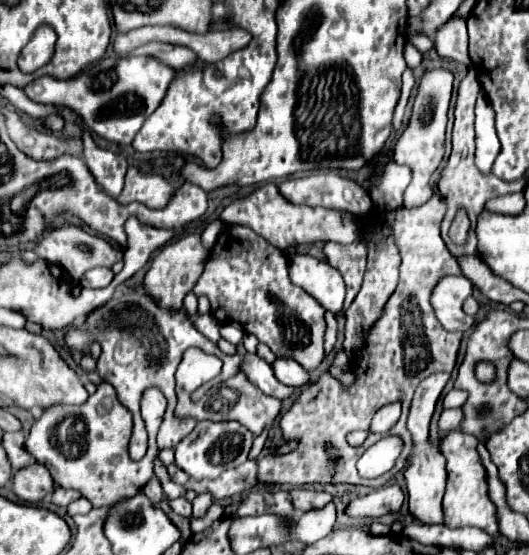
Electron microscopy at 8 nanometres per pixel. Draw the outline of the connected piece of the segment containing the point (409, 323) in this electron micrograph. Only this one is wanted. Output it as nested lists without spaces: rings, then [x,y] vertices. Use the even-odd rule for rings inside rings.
[[[434,194],[428,202],[424,202],[422,206],[418,208],[398,208],[398,210],[384,211],[379,210],[375,214],[375,219],[366,217],[362,219],[362,223],[359,223],[358,240],[353,242],[350,246],[340,246],[335,243],[325,243],[322,252],[330,266],[338,268],[344,282],[346,282],[346,302],[344,302],[344,308],[350,306],[350,302],[354,300],[354,296],[358,294],[360,286],[362,286],[362,276],[364,276],[367,266],[367,238],[369,230],[380,225],[386,224],[392,228],[392,232],[396,234],[396,244],[398,244],[398,250],[400,250],[400,256],[402,256],[402,266],[400,266],[400,284],[396,288],[396,294],[392,294],[392,298],[388,300],[386,308],[384,308],[384,314],[382,318],[374,324],[374,328],[366,334],[366,344],[360,352],[360,356],[356,360],[352,360],[352,370],[356,374],[356,382],[348,388],[348,390],[342,390],[340,382],[336,378],[330,376],[330,372],[322,374],[318,382],[310,384],[306,390],[300,392],[296,404],[282,414],[280,418],[280,428],[282,428],[282,434],[286,440],[294,440],[298,438],[300,444],[296,450],[280,456],[280,458],[262,458],[258,460],[258,482],[278,482],[278,484],[312,484],[312,482],[330,482],[330,484],[340,484],[340,482],[346,482],[346,484],[362,484],[362,486],[372,486],[372,488],[380,488],[384,484],[388,484],[394,474],[398,470],[404,468],[406,460],[410,458],[410,450],[412,450],[412,438],[410,438],[410,432],[406,430],[406,418],[408,418],[408,408],[410,408],[410,402],[412,402],[412,394],[416,390],[416,386],[420,384],[420,380],[424,380],[426,376],[434,374],[434,372],[452,372],[452,368],[456,366],[456,358],[458,358],[458,350],[460,350],[460,342],[462,342],[462,334],[458,332],[446,332],[442,328],[442,324],[438,322],[436,314],[434,314],[434,308],[430,304],[430,294],[434,290],[434,286],[438,284],[440,278],[448,276],[448,274],[456,274],[460,276],[462,270],[460,270],[460,264],[458,260],[448,252],[446,244],[442,242],[440,238],[440,222],[446,214],[446,202],[444,198],[440,198],[440,194]],[[400,400],[402,402],[402,416],[398,418],[396,426],[392,428],[392,434],[400,436],[404,440],[404,452],[402,456],[398,458],[396,466],[382,474],[380,478],[374,478],[374,480],[368,480],[368,478],[362,478],[356,470],[356,462],[358,458],[364,454],[364,450],[368,446],[372,446],[374,442],[378,442],[382,436],[380,434],[370,434],[370,438],[366,438],[366,442],[362,446],[356,446],[352,448],[348,442],[346,442],[346,434],[352,432],[352,430],[370,430],[370,422],[374,418],[374,414],[386,406],[386,404],[392,404]]]

